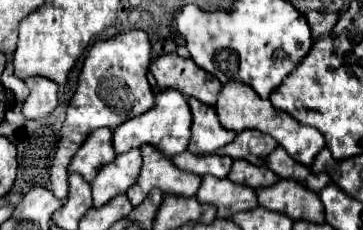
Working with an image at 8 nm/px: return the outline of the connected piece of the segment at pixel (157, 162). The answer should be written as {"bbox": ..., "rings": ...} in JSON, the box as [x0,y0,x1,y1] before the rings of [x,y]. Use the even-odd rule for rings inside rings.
{"bbox":[126,148,202,208],"rings":[[[156,148],[142,150],[142,172],[138,176],[138,184],[134,184],[126,196],[130,204],[136,208],[144,202],[150,190],[158,188],[164,194],[192,198],[198,192],[198,184],[202,182],[200,176],[192,176],[190,172],[180,172],[166,156],[160,156]]]}

